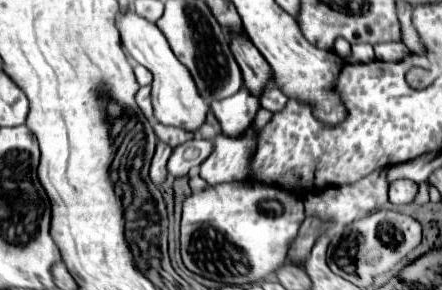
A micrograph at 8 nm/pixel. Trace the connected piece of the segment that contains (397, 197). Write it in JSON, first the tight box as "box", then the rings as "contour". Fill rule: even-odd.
{"box":[389,180,419,206],"contour":[[[395,180],[389,186],[389,204],[393,204],[393,206],[411,204],[417,196],[417,190],[419,190],[419,186],[411,180]]]}

